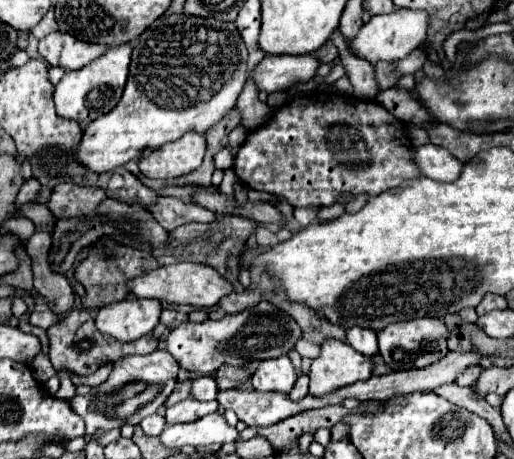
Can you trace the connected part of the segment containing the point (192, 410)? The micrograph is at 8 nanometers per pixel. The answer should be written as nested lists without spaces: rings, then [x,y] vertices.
[[[186,398],[170,408],[166,408],[166,422],[168,424],[184,424],[184,422],[194,422],[206,414],[212,414],[218,410],[218,402],[200,402],[196,398]]]

